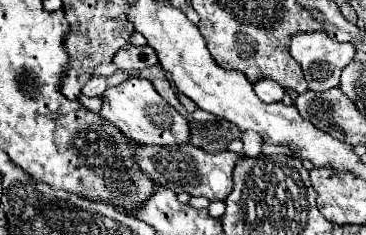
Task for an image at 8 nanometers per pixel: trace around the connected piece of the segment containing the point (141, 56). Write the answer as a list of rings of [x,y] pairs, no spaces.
[[[131,42],[125,44],[125,48],[121,48],[115,56],[113,56],[113,62],[117,64],[117,68],[123,68],[123,70],[143,70],[143,68],[149,68],[149,66],[155,66],[157,64],[157,54],[151,46],[133,46]]]

